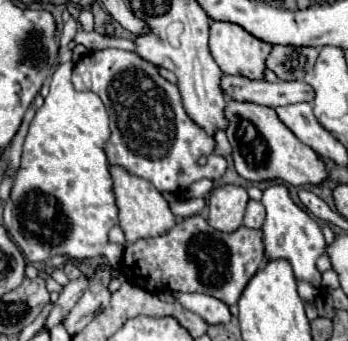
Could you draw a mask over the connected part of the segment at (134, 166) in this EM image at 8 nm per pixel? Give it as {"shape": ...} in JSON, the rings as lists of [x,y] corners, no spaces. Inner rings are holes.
{"shape":[[[123,49],[91,51],[73,67],[73,87],[77,91],[93,91],[105,103],[105,109],[111,119],[111,137],[105,145],[105,151],[107,151],[107,159],[111,165],[119,165],[119,167],[127,169],[131,175],[151,181],[155,185],[155,189],[161,193],[169,191],[175,195],[185,193],[191,183],[199,181],[203,177],[219,179],[225,173],[225,167],[227,167],[225,157],[213,155],[215,141],[209,135],[205,135],[205,131],[201,131],[201,127],[197,127],[187,117],[177,85],[163,79],[157,73],[155,65],[149,61],[143,61],[139,55],[123,51]],[[203,155],[209,157],[209,161],[205,165],[199,165],[197,161]]]}

